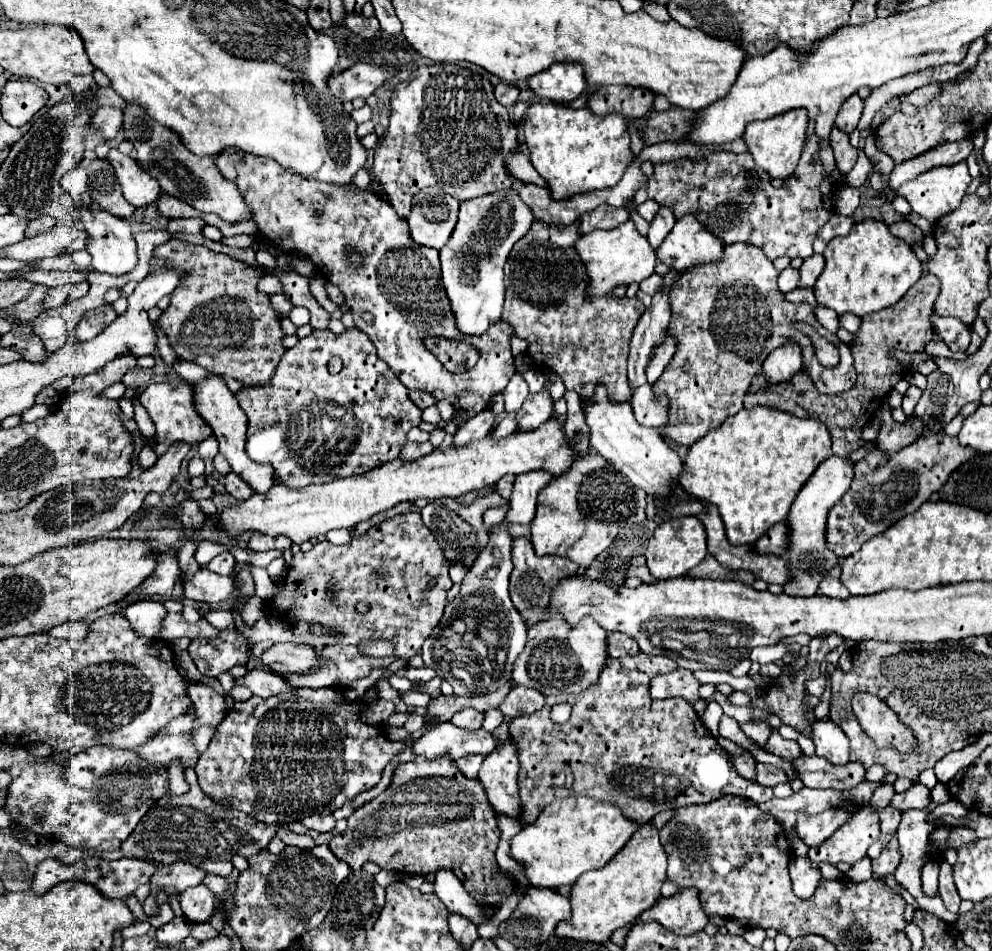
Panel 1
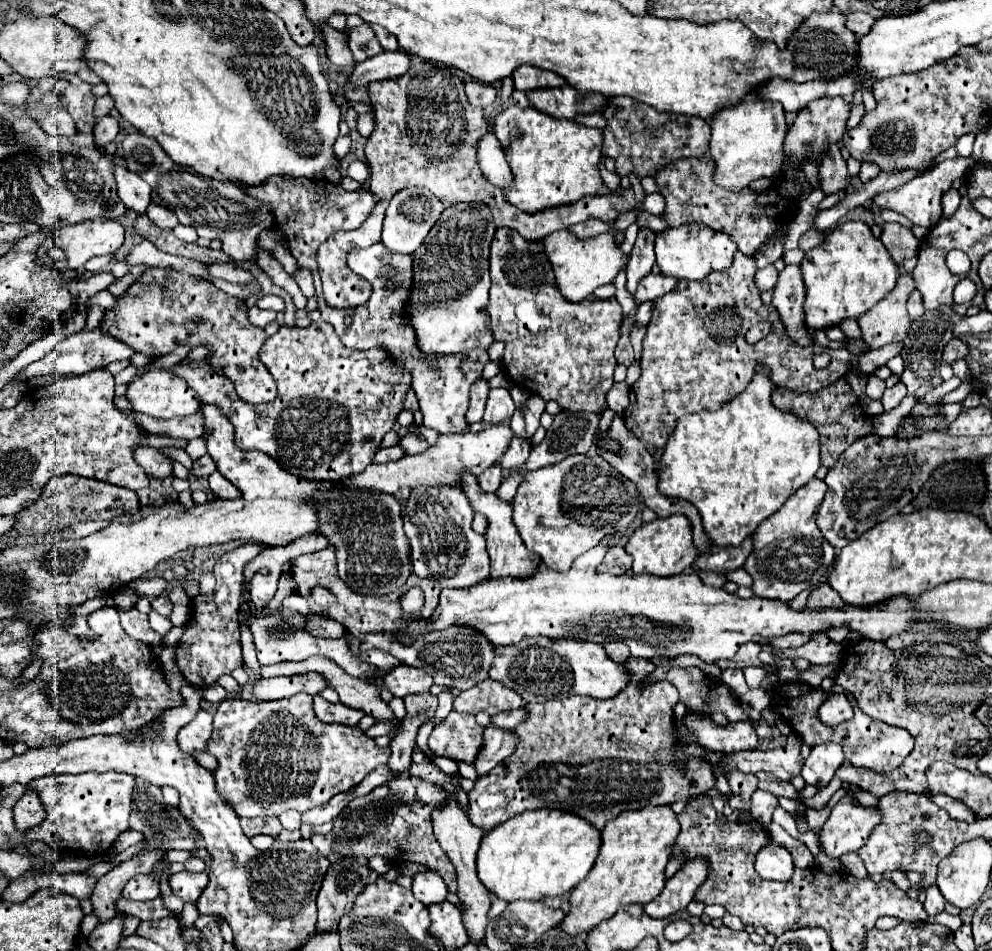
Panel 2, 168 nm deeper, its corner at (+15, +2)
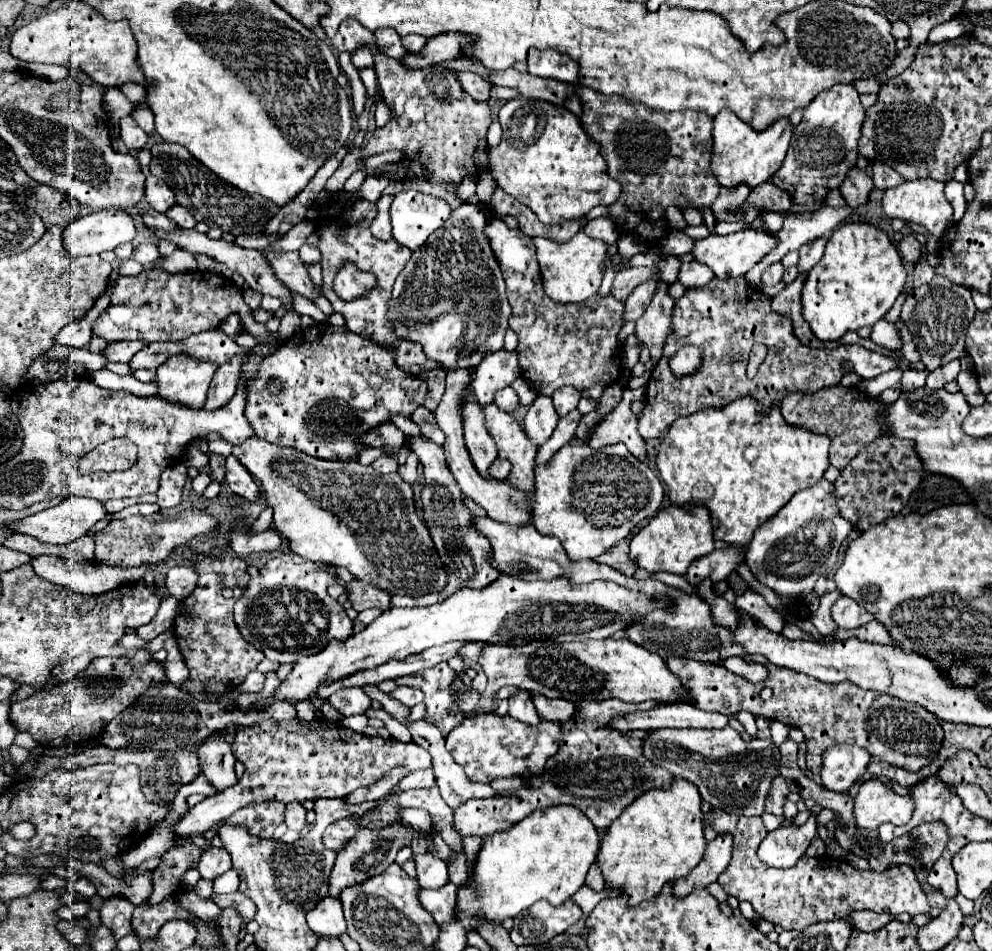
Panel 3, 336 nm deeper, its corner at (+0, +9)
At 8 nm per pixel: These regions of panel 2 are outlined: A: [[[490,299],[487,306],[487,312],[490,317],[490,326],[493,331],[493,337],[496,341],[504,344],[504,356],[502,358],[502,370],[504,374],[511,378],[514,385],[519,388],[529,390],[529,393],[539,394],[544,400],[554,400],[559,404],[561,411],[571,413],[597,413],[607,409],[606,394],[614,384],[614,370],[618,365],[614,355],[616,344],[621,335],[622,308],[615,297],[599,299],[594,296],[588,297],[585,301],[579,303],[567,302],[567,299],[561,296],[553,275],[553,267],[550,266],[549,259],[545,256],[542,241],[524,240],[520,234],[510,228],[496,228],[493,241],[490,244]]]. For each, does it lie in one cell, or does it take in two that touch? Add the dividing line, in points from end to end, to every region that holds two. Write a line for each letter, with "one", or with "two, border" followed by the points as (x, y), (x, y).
A: one

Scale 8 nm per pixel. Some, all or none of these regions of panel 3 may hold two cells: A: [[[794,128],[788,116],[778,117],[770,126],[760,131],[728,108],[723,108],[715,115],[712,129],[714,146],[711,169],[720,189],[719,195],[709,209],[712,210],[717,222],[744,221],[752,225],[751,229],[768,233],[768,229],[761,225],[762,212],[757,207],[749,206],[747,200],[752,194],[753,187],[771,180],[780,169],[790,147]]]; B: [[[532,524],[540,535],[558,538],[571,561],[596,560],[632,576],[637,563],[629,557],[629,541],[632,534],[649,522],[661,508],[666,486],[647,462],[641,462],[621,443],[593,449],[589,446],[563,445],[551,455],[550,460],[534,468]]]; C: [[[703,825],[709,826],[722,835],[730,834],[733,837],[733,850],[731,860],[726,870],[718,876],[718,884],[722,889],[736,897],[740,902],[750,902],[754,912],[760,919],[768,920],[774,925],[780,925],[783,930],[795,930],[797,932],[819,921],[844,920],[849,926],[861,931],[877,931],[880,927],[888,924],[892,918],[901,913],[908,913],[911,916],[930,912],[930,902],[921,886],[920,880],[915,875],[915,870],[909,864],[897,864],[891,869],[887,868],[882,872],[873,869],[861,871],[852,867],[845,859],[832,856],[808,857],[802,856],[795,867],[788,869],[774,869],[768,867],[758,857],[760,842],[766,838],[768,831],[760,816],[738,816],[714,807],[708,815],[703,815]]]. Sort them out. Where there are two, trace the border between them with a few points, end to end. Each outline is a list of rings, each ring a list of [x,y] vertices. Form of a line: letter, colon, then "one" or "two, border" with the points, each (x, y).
A: two, border (720, 186), (731, 187), (743, 183), (752, 188)
B: two, border (627, 540), (623, 539), (616, 543), (594, 559)
C: two, border (892, 917), (886, 911), (878, 913), (869, 909), (857, 909), (850, 915), (852, 926)

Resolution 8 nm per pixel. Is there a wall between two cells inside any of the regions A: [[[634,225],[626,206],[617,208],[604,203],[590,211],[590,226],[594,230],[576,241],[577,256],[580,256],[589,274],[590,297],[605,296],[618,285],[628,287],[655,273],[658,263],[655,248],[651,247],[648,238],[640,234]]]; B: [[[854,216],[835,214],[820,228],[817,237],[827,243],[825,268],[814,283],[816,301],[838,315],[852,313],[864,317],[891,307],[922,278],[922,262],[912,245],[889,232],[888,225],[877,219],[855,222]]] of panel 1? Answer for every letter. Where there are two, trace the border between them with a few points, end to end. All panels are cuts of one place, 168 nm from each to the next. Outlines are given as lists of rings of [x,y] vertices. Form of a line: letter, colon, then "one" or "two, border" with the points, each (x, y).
A: two, border (629, 219), (611, 229), (594, 229)
B: two, border (855, 222), (846, 235), (836, 236), (826, 242)

